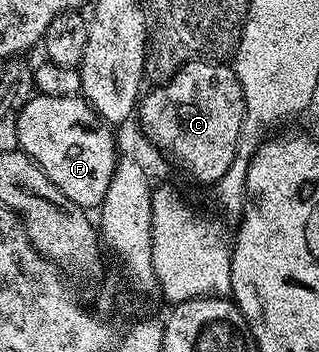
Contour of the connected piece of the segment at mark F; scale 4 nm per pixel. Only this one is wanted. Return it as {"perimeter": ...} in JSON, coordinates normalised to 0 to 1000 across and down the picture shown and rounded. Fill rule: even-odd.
{"perimeter":[[[116,267],[94,278],[91,293],[60,318],[60,423],[97,455],[110,455],[110,466],[122,466],[135,489],[147,489],[160,523],[172,523],[172,534],[185,534],[197,557],[270,591],[313,588],[335,557],[335,534],[348,534],[348,500],[373,457],[367,403],[351,378],[357,381],[357,372],[320,347],[285,295],[254,273],[163,278],[144,267]]]}

